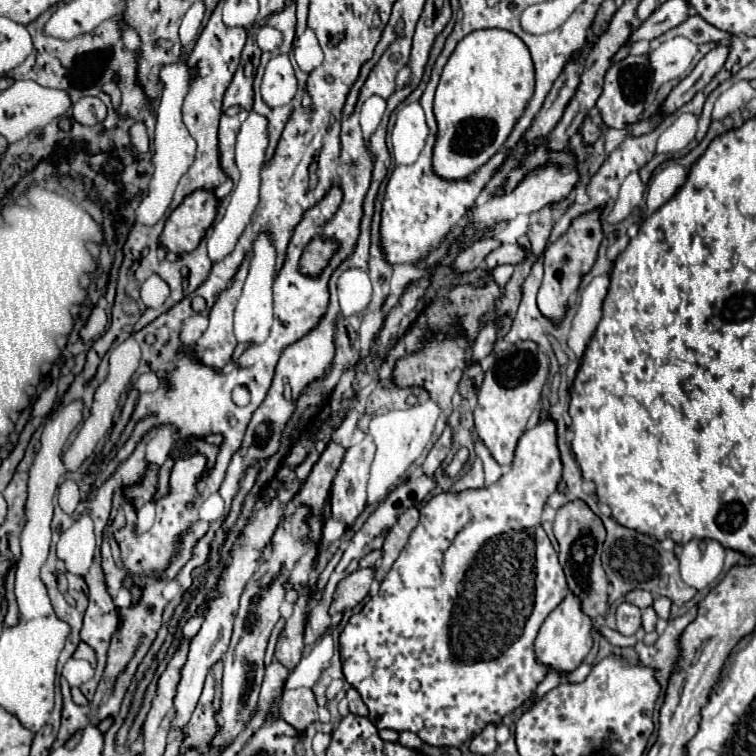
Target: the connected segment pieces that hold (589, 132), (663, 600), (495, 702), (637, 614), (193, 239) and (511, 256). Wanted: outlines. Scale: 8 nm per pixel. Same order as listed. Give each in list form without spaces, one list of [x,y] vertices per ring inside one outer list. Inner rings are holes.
[[[587,117],[587,119],[585,119],[585,123],[583,123],[581,131],[583,131],[583,137],[585,137],[585,141],[587,141],[587,143],[593,143],[593,141],[599,137],[599,125],[597,125],[597,123],[593,123],[593,121],[591,121],[591,117]]]
[[[657,597],[655,603],[653,603],[653,609],[659,617],[663,619],[669,619],[669,609],[671,609],[671,601],[667,597]]]
[[[545,419],[523,433],[509,473],[505,473],[493,489],[483,487],[457,495],[441,493],[421,509],[419,525],[387,577],[381,581],[379,593],[349,619],[339,637],[343,675],[347,683],[359,691],[369,707],[369,719],[377,729],[413,731],[423,743],[433,747],[461,747],[477,733],[477,729],[481,733],[489,723],[501,723],[503,717],[521,707],[543,681],[547,667],[535,663],[533,643],[543,621],[569,591],[557,553],[541,527],[543,507],[549,495],[557,489],[561,469],[555,423]],[[489,491],[493,491],[493,509],[503,509],[501,549],[499,553],[493,553],[489,567],[467,567],[463,581],[449,589],[445,583],[439,583],[439,559],[443,559],[443,547],[449,547],[457,531],[463,529],[463,523],[471,519],[473,507],[477,509],[483,499],[489,499]]]
[[[621,603],[617,607],[617,631],[623,635],[633,635],[641,627],[641,609],[631,603]]]
[[[199,189],[187,195],[187,199],[169,215],[161,233],[161,243],[175,253],[193,251],[213,223],[217,205],[219,199],[213,191]]]
[[[503,243],[495,251],[491,251],[491,255],[487,255],[485,263],[487,263],[489,269],[493,269],[497,265],[505,265],[505,263],[507,265],[519,265],[519,263],[523,263],[527,259],[527,255],[529,255],[527,249],[521,247],[519,243],[513,243],[513,245]]]

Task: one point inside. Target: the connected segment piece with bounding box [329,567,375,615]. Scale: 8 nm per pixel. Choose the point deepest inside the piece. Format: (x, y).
(352, 590)

